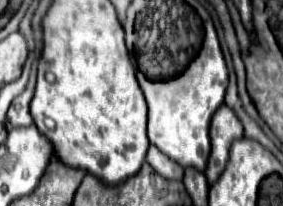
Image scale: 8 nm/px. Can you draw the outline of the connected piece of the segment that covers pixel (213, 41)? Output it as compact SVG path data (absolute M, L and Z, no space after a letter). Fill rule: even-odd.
M207 19L207 39L203 39L203 51L189 63L189 67L179 75L179 79L169 79L167 83L153 83L153 91L143 91L149 105L147 133L151 145L161 153L169 155L183 169L195 167L205 171L211 153L209 123L213 113L223 105L227 89L227 65L219 47L219 39L213 21Z

